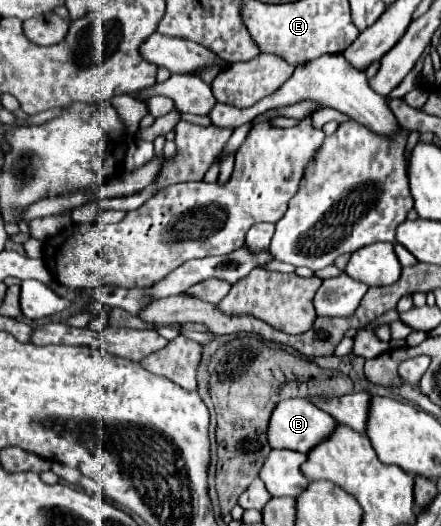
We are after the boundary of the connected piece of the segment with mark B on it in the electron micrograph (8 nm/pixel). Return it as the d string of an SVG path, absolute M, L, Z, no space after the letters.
M287 399L277 405L273 417L269 421L269 443L273 449L291 449L299 453L309 453L321 441L325 441L337 429L337 421L325 413L323 409L315 407L311 401L301 399Z

